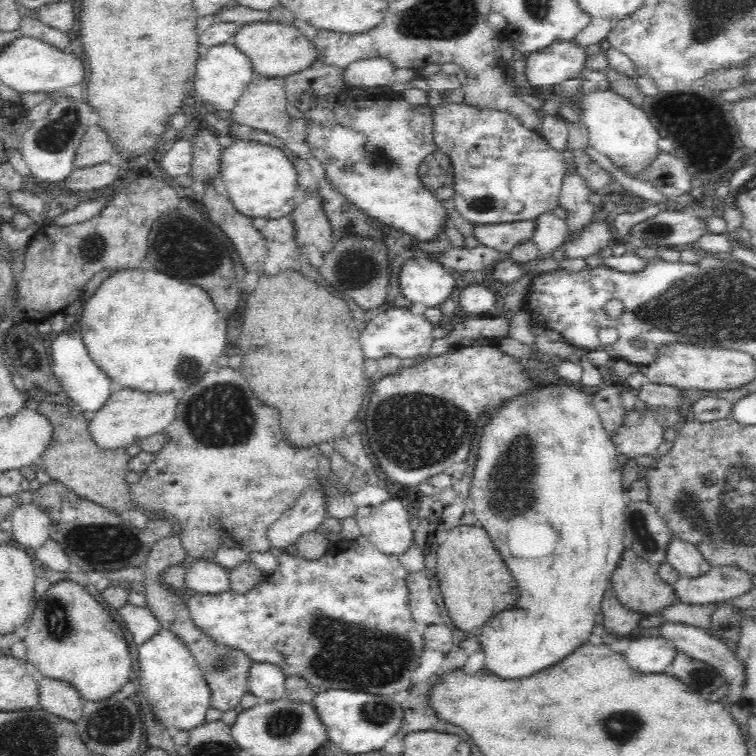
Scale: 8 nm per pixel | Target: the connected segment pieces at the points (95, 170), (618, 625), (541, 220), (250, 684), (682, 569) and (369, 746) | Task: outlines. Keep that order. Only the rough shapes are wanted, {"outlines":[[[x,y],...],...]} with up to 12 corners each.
{"outlines":[[[106,161],[74,170],[65,184],[73,193],[99,192],[122,174]],[[612,588],[601,602],[608,633],[626,636],[644,616],[624,607]],[[550,212],[536,216],[532,240],[551,256],[567,240],[567,224]],[[253,662],[247,692],[258,702],[282,699],[286,677],[275,664]],[[676,536],[666,561],[679,576],[698,578],[711,567],[694,545]],[[316,692],[328,738],[348,754],[383,748],[405,718],[392,696]]]}

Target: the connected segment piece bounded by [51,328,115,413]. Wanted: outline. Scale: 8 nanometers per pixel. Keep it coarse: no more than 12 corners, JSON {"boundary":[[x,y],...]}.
{"boundary":[[76,328],[51,341],[54,377],[82,412],[115,386]]}

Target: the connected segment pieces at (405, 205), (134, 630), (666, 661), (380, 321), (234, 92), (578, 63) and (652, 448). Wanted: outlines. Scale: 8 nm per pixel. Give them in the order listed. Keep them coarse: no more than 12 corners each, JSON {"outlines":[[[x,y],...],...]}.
{"outlines":[[[315,95],[306,138],[364,214],[436,240],[434,109]],[[126,604],[118,614],[138,647],[161,628],[147,607]],[[666,637],[631,640],[634,672],[670,671],[676,649]],[[388,308],[360,332],[363,357],[376,362],[428,356],[432,322]],[[232,43],[196,60],[194,101],[231,111],[254,76]],[[555,42],[523,56],[528,86],[577,78],[586,47]],[[630,410],[611,441],[628,459],[654,455],[665,428],[652,410]]]}

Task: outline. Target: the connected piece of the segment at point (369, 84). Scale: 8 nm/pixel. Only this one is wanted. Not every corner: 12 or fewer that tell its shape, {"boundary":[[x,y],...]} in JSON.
{"boundary":[[388,59],[357,60],[344,69],[347,87],[389,85]]}

